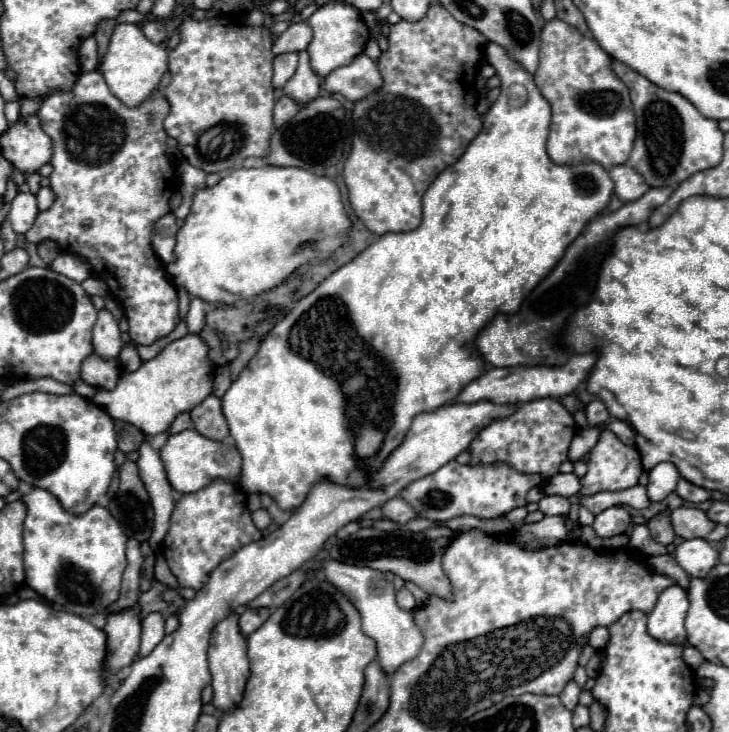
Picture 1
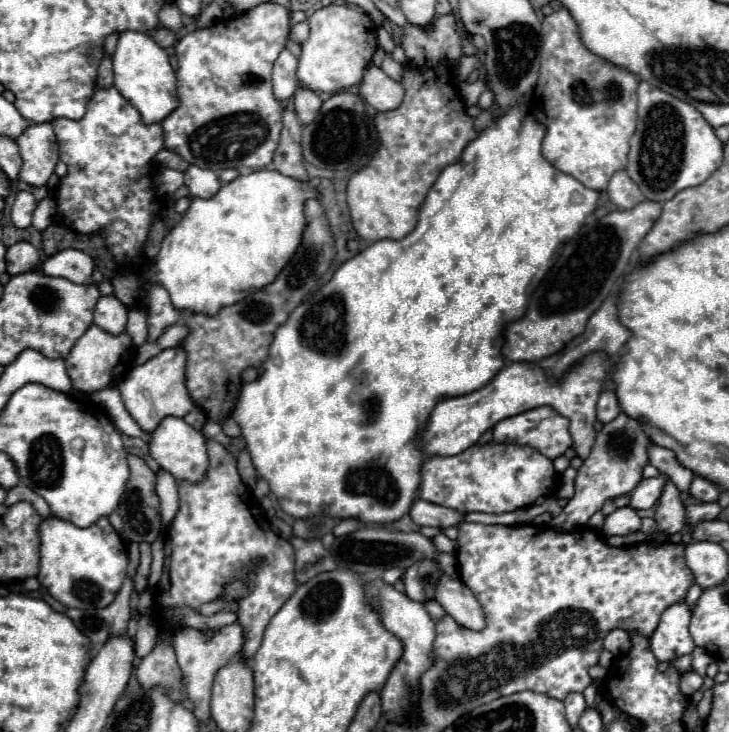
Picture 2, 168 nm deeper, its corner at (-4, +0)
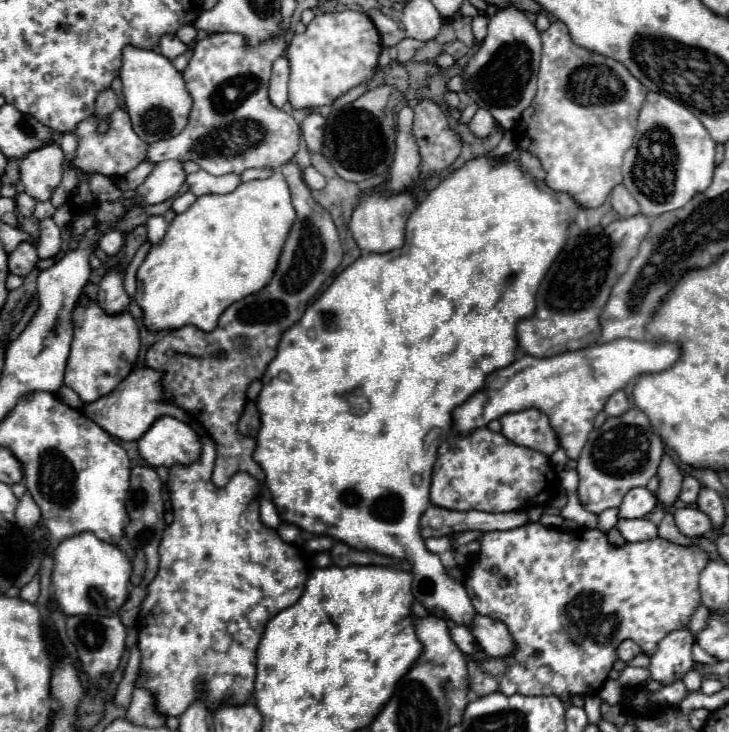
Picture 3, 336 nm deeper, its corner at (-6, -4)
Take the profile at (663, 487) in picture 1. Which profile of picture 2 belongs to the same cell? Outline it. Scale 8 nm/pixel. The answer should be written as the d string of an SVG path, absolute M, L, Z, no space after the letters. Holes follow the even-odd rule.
M654 477L654 479L642 479L634 491L630 493L630 507L632 509L650 509L656 505L660 499L662 487L664 487L664 477Z

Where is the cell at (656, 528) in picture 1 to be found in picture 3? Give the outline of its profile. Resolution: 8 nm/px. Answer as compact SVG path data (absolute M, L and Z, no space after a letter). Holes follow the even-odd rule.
M664 455L662 463L658 467L658 477L660 477L660 487L658 487L658 505L670 507L676 503L680 489L682 489L682 475L678 465Z

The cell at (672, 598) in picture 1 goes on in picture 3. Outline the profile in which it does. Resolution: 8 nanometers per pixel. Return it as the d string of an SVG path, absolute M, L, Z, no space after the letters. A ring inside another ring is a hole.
M688 627L670 631L658 643L656 653L652 655L652 663L650 663L652 679L664 685L682 679L694 665L692 647L694 647L694 635L690 633Z

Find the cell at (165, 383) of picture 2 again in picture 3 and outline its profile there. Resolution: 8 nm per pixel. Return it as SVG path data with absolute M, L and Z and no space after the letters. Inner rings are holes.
M134 369L108 397L100 397L98 401L84 405L84 413L96 421L102 429L106 429L112 437L118 437L122 441L138 441L150 425L162 415L176 417L184 423L190 421L190 415L184 409L178 409L178 405L170 405L170 401L162 401L162 385L158 385L158 373L154 369Z

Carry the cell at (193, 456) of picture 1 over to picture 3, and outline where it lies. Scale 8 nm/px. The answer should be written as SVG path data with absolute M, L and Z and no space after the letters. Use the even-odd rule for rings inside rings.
M160 417L138 439L138 451L152 467L192 465L200 457L202 443L188 423L174 417Z

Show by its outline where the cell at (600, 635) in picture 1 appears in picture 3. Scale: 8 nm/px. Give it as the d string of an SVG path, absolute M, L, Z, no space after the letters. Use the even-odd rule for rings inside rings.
M622 641L620 645L618 645L618 649L616 649L616 653L618 653L618 659L622 659L624 663L628 663L632 657L636 657L638 653L640 653L642 649L634 643L634 641Z

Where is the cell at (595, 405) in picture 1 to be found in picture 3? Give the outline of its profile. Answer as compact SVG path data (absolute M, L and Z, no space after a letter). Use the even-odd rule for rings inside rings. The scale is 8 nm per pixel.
M616 391L616 393L608 399L608 403L606 403L606 407L604 407L604 413L606 413L608 417L620 417L620 415L626 413L626 409L630 409L630 407L632 407L632 403L628 401L626 393L624 393L624 391Z

